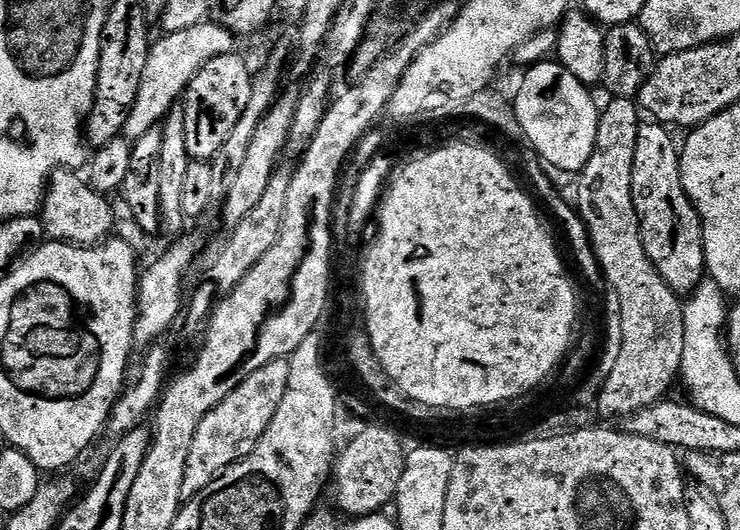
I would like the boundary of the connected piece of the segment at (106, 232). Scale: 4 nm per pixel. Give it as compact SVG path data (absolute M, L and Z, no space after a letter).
M57 170L52 173L44 194L42 219L44 235L49 241L77 246L95 246L111 237L112 200L96 192L89 181L76 170Z

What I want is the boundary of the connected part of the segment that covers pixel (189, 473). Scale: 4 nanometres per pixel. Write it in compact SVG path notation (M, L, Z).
M287 359L272 360L262 370L254 370L250 378L246 378L223 400L206 418L202 418L198 425L198 434L194 434L194 447L190 449L190 458L186 458L186 474L182 474L182 494L184 500L194 498L210 482L214 482L220 473L230 466L239 464L242 458L246 458L258 446L258 442L266 434L266 428L270 422L274 422L274 414L278 414L278 406L282 406L282 398L286 398L286 390L290 382L290 366Z

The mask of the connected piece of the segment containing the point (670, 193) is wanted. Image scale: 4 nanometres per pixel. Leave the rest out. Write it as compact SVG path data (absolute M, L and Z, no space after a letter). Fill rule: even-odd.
M659 122L641 123L638 146L634 146L632 197L646 258L650 258L666 286L686 298L706 279L704 235L698 210L682 186L680 148L668 132L671 131Z

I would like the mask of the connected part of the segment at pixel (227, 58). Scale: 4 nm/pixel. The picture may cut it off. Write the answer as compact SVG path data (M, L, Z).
M236 52L210 58L210 62L198 70L182 97L186 118L186 150L192 155L193 161L212 162L225 146L249 105L253 77L253 69L248 69L247 62Z

